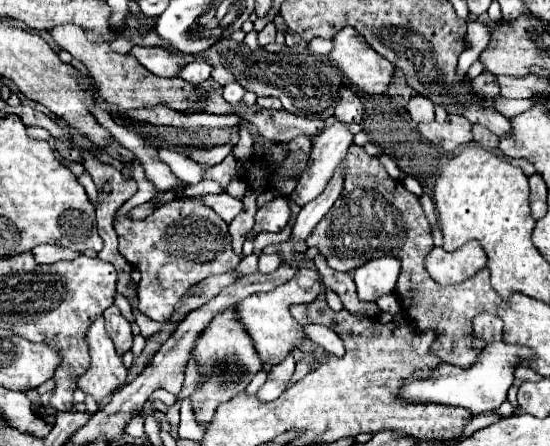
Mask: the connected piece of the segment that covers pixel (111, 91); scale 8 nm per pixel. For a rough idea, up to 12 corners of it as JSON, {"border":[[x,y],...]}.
{"border":[[55,27],[57,45],[81,61],[103,101],[121,109],[165,105],[185,113],[205,95],[157,77],[81,27]]}

